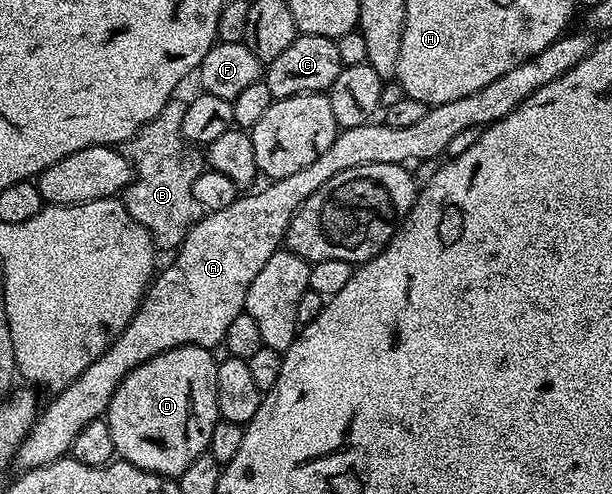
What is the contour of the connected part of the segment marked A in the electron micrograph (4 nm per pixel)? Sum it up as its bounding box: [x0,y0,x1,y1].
[17,31,596,470]

